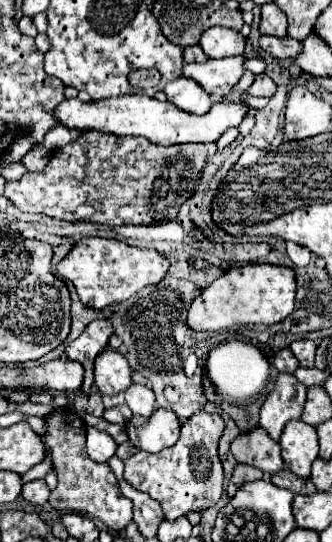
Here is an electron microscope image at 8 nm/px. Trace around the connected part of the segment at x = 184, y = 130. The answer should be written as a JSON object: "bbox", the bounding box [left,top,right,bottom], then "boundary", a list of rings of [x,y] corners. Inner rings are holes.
{"bbox":[57,92,249,146],"boundary":[[[133,92],[123,94],[115,98],[105,100],[93,100],[93,102],[81,102],[79,98],[71,98],[61,102],[57,106],[57,120],[69,128],[77,130],[99,130],[99,132],[111,132],[117,136],[143,136],[151,140],[153,144],[171,146],[171,144],[183,144],[183,142],[217,142],[219,136],[235,128],[243,122],[249,108],[243,102],[215,102],[209,112],[205,114],[191,114],[181,108],[177,108],[171,102],[159,102],[147,94]]]}

